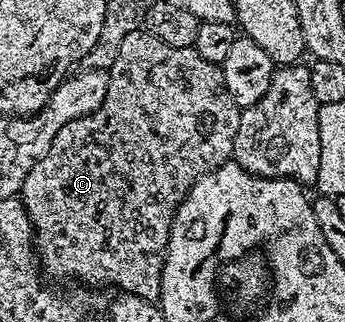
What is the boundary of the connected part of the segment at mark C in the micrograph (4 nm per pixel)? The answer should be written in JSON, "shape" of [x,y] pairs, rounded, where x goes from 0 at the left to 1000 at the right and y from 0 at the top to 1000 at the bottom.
{"shape":[[[400,93],[368,106],[357,118],[357,143],[345,143],[345,168],[330,199],[310,214],[316,264],[310,304],[287,329],[287,342],[255,348],[249,360],[217,366],[159,416],[136,478],[101,503],[101,516],[78,540],[67,565],[55,618],[72,640],[96,699],[101,736],[101,783],[113,798],[113,820],[133,848],[154,857],[214,857],[214,873],[243,876],[258,888],[325,888],[354,907],[377,907],[417,932],[452,935],[467,916],[467,866],[478,823],[478,783],[490,773],[490,717],[513,661],[513,643],[536,621],[536,609],[565,578],[577,553],[588,553],[612,528],[646,516],[675,481],[681,416],[693,404],[693,366],[701,339],[687,332],[670,292],[652,273],[652,245],[638,208],[600,180],[577,180],[562,149],[499,149],[484,130],[461,130],[429,93]]]}

